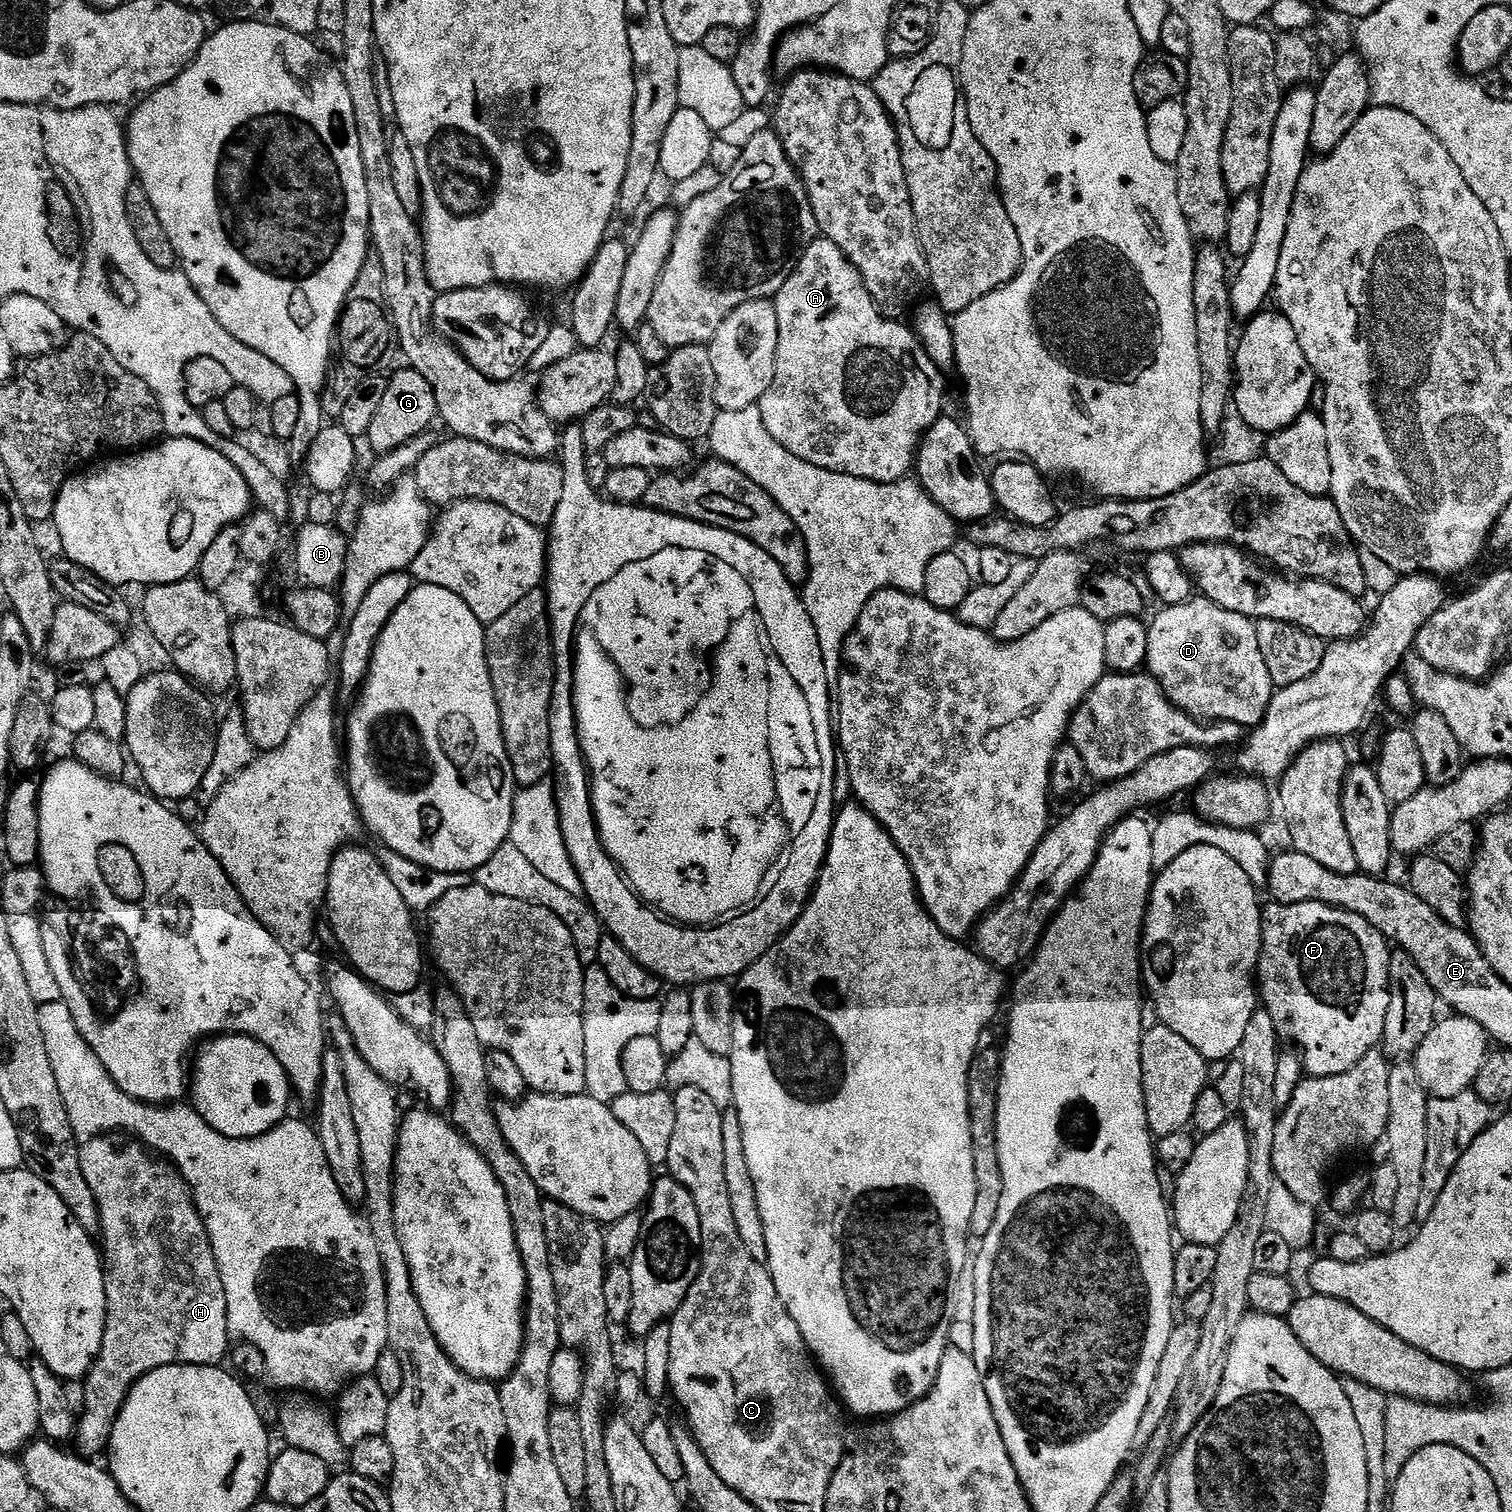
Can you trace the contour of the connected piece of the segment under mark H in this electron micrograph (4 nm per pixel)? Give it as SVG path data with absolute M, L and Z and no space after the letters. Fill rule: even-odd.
M119 1132L85 1139L80 1144L80 1161L82 1174L86 1174L90 1190L94 1190L100 1211L98 1236L102 1241L102 1263L106 1269L104 1285L108 1313L100 1356L83 1379L86 1406L79 1413L74 1441L79 1455L96 1458L99 1452L109 1451L114 1422L118 1422L118 1414L133 1384L155 1368L171 1364L223 1365L230 1352L230 1337L222 1274L214 1258L210 1234L183 1176L163 1159L149 1155L139 1140Z

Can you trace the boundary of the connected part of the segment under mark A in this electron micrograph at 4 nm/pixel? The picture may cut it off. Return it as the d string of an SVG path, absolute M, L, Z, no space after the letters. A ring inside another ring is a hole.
M818 238L809 246L802 255L800 261L797 262L795 270L790 274L790 278L786 282L786 286L782 286L782 290L774 298L776 313L778 314L778 354L776 355L776 369L774 370L774 382L770 382L770 390L766 390L766 394L759 402L760 413L762 414L762 422L766 422L766 430L770 430L770 438L774 438L774 442L778 442L782 446L786 446L786 450L790 450L790 454L794 454L794 458L802 458L802 462L810 462L810 466L818 466L822 470L830 470L838 474L850 474L854 478L862 478L869 480L875 484L894 484L897 480L905 479L913 471L916 463L916 449L920 447L921 440L924 439L924 433L930 426L934 426L934 422L942 416L944 408L944 378L945 373L940 370L934 361L930 358L930 354L926 354L926 350L922 346L922 342L917 338L916 333L912 331L907 323L901 322L899 319L888 319L878 310L878 306L872 300L872 295L866 290L864 280L858 274L858 270L848 259L846 254L842 254L842 250L838 250L838 246L834 246L834 242Z

